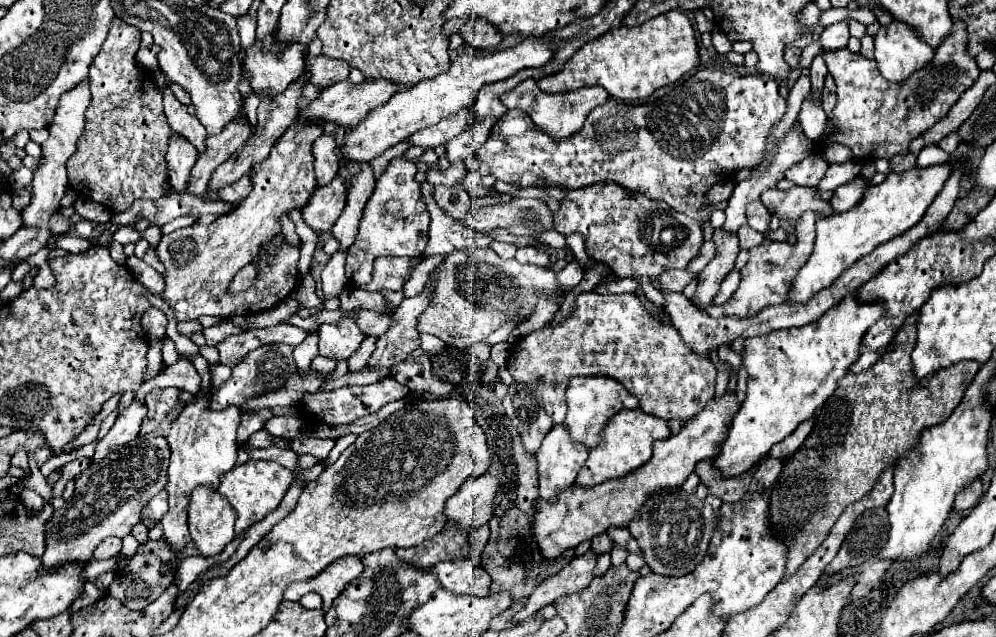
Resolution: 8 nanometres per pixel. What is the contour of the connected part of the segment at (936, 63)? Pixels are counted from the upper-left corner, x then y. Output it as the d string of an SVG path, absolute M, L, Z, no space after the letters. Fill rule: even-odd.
M954 22L950 36L934 52L932 62L900 84L884 80L874 60L852 54L848 48L824 52L824 62L836 80L838 104L828 114L826 132L818 146L840 142L850 146L860 160L890 160L896 154L906 154L910 142L942 120L980 74L976 60L966 52L966 28L958 22Z

